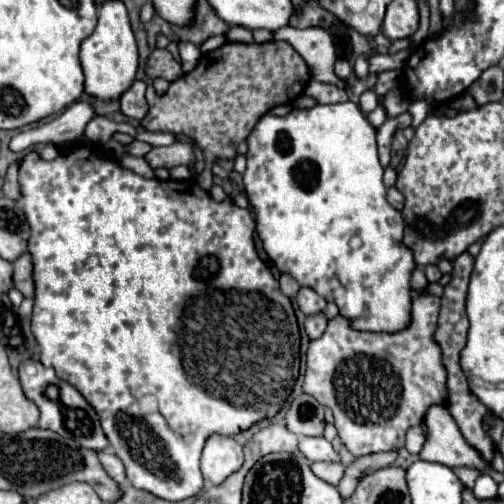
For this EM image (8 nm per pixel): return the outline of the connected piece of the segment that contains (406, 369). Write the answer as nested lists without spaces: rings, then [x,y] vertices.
[[[413,293],[413,321],[411,327],[393,335],[353,331],[349,321],[341,315],[327,323],[325,333],[309,343],[307,369],[303,391],[313,395],[321,405],[329,407],[335,417],[337,433],[343,445],[355,455],[363,457],[379,451],[397,451],[405,445],[405,433],[409,427],[421,425],[431,405],[447,405],[447,369],[443,365],[443,353],[433,339],[439,315],[439,297]]]

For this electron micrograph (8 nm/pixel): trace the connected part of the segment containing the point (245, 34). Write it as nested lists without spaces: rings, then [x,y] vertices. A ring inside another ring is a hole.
[[[231,27],[225,35],[229,41],[239,41],[239,43],[253,43],[253,35],[245,27]]]

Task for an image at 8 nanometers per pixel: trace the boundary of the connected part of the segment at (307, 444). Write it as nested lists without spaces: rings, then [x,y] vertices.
[[[303,437],[299,441],[299,451],[309,461],[339,461],[337,451],[325,437]]]

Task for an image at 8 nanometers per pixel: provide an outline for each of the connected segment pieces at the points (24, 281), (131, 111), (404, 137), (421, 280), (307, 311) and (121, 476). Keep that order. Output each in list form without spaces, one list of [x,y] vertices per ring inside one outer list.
[[[27,253],[13,261],[13,285],[25,295],[33,297],[33,263]]]
[[[135,81],[123,95],[121,95],[121,113],[133,119],[143,119],[149,113],[149,105],[145,101],[145,83]]]
[[[407,127],[407,129],[399,129],[393,137],[393,147],[391,147],[391,167],[397,167],[399,161],[403,159],[405,155],[405,149],[409,145],[409,141],[413,139],[413,129]]]
[[[416,267],[412,273],[411,284],[412,284],[412,288],[416,290],[417,292],[427,293],[426,289],[429,283],[423,271],[418,267]]]
[[[301,287],[297,295],[297,305],[299,305],[299,311],[309,317],[309,315],[321,313],[327,307],[327,301],[321,295],[317,295],[313,289]]]
[[[101,451],[99,453],[99,461],[101,461],[101,465],[103,465],[103,469],[113,477],[113,479],[117,479],[117,483],[125,483],[125,469],[123,469],[123,463],[121,463],[121,459],[117,457],[117,455],[113,455],[113,453],[107,453],[107,451]]]

